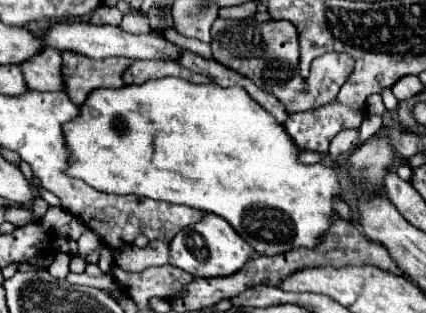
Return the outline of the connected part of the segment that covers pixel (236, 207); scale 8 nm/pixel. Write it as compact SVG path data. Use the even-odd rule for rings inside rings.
M157 78L157 80L147 80L143 84L129 84L123 88L115 88L115 90L97 88L97 90L87 94L87 100L79 106L79 114L73 120L63 124L63 134L65 134L65 144L69 150L67 176L81 178L83 182L87 182L89 186L93 186L101 192L137 194L137 196L147 196L153 200L165 200L171 204L185 204L185 206L197 208L201 212L217 214L217 216L225 218L235 228L235 232L255 248L255 252L259 252L263 256L283 254L295 246L313 248L315 242L319 240L319 236L323 236L325 230L329 228L327 222L329 222L329 216L333 214L331 198L341 196L341 186L339 186L335 170L327 168L323 164L313 164L313 166L299 164L297 162L299 150L293 144L293 140L287 136L285 128L281 124L277 124L275 118L271 114L267 114L259 104L251 102L247 92L241 88L221 88L215 84L191 84L191 82L181 80L181 78Z

